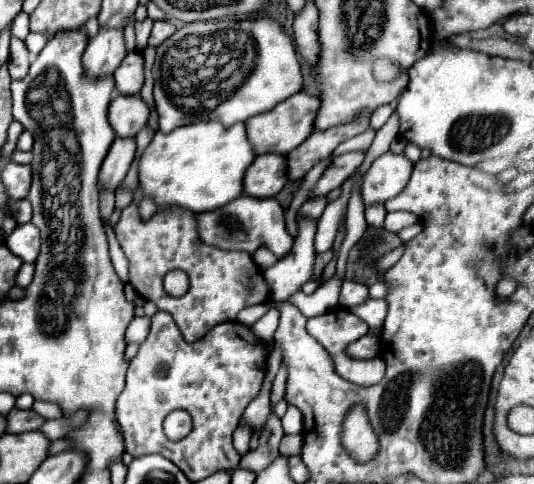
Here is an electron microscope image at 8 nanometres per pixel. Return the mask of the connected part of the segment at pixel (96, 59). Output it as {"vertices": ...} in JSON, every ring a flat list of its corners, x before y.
{"vertices":[[102,27,98,35,90,39,82,63,90,77,104,77,112,75,126,55,128,51,124,43,124,31,104,31]]}

